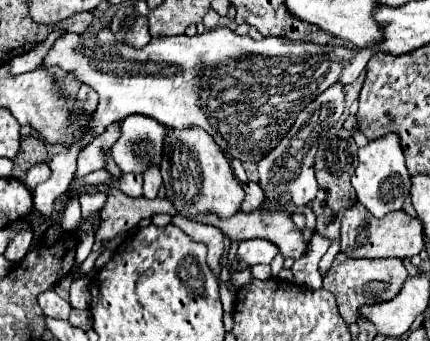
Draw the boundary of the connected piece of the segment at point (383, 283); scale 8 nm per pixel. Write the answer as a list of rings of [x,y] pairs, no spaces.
[[[336,254],[328,274],[324,276],[324,288],[334,294],[340,316],[350,325],[356,322],[356,310],[364,304],[378,304],[378,302],[386,302],[392,300],[404,280],[408,278],[408,272],[402,264],[402,260],[396,258],[386,258],[386,260],[352,260],[346,254]]]

